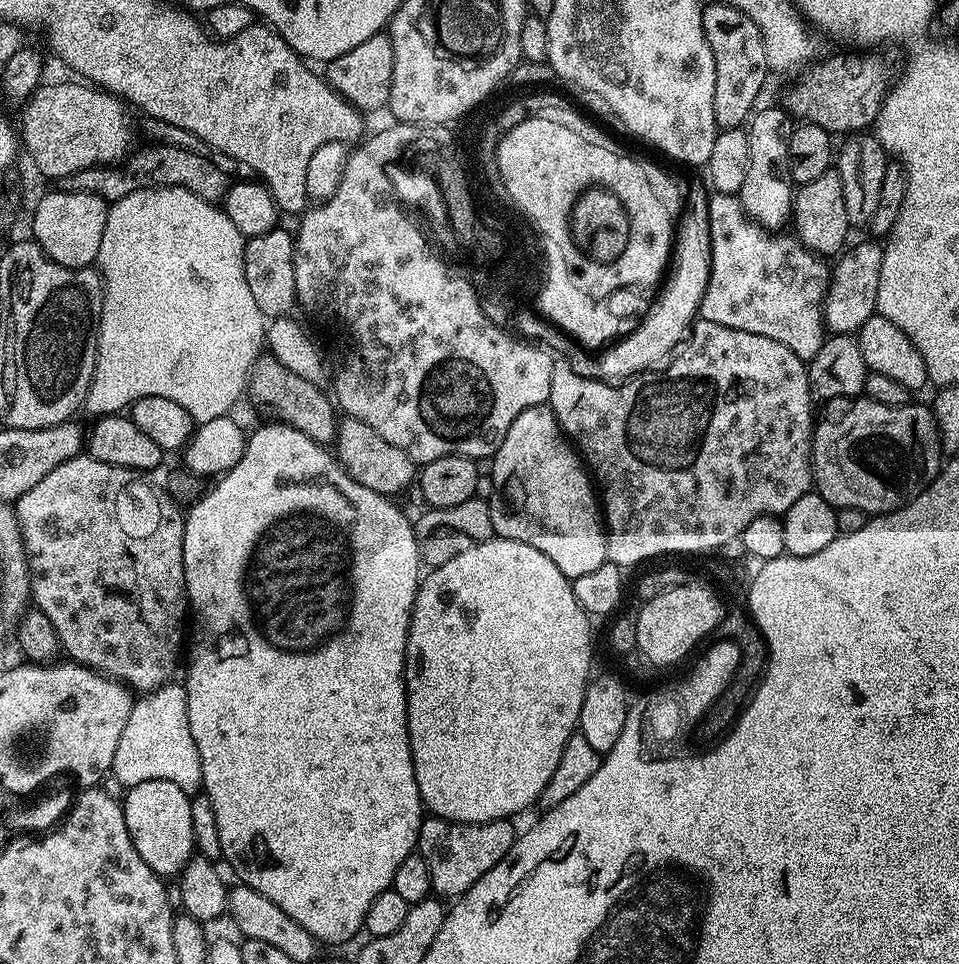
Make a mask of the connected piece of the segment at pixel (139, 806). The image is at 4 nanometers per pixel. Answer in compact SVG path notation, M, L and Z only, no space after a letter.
M151 780L138 782L133 788L123 793L124 817L126 830L134 842L134 850L161 878L179 877L180 871L188 864L194 855L196 842L194 826L190 822L190 796L182 791L174 782Z

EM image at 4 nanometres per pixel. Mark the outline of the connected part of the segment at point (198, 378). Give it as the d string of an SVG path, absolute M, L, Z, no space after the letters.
M143 188L140 192L130 194L126 198L115 201L109 207L108 217L106 218L106 230L102 230L102 246L96 255L96 264L100 279L104 281L104 305L102 306L102 314L100 315L100 326L96 338L96 365L94 366L94 374L92 381L88 387L88 393L84 396L82 405L83 411L88 411L92 418L101 416L115 416L123 413L132 403L143 396L153 396L154 398L170 398L170 402L178 402L178 406L182 406L182 410L186 410L186 414L190 414L190 418L197 424L205 424L219 416L227 416L233 410L232 407L240 400L240 395L243 397L246 392L248 382L248 374L252 371L252 364L262 355L262 349L266 344L266 318L258 310L254 298L250 295L250 286L246 282L246 270L244 269L244 235L238 230L238 226L234 226L234 222L230 222L230 218L223 210L215 204L207 204L202 198L198 198L194 194L190 194L190 190L182 190L181 188Z

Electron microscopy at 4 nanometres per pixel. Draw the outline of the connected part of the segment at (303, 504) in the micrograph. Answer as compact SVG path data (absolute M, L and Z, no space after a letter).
M271 422L247 433L244 441L244 453L242 458L229 472L223 473L215 481L216 484L192 509L187 509L184 521L184 587L190 605L191 615L196 615L196 629L190 632L190 648L192 644L192 657L188 660L188 717L190 718L190 734L194 734L194 746L198 746L200 765L202 766L202 792L210 798L210 806L214 806L214 818L218 818L218 838L222 842L222 856L228 864L237 872L239 883L247 884L248 887L258 890L278 910L286 910L298 926L302 926L317 942L324 944L344 944L357 931L363 929L366 910L370 910L370 902L378 898L378 894L389 891L392 887L394 870L402 866L402 858L406 858L412 852L417 851L416 839L420 833L420 821L422 819L422 805L418 782L414 778L414 762L410 750L410 738L408 737L408 695L406 694L406 682L404 681L404 667L406 666L406 642L408 631L412 621L412 607L416 592L420 588L422 579L421 541L416 538L416 529L413 521L389 497L378 494L374 490L366 490L362 482L354 482L350 474L340 465L340 461L325 445L314 442L302 434L302 430L294 430L288 424Z

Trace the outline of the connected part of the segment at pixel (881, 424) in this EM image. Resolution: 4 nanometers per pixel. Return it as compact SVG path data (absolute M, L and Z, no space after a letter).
M860 398L855 401L856 404L849 412L841 414L837 420L824 420L815 425L814 435L812 437L812 479L814 481L815 491L820 493L820 497L826 502L830 502L832 507L839 510L842 508L853 508L862 510L869 514L883 514L893 512L896 508L901 508L909 500L914 499L923 488L928 487L928 483L938 475L942 467L942 453L940 451L940 435L936 433L936 420L932 416L932 409L927 403L915 404L909 402L898 406L882 406L882 402L874 402L867 398Z

